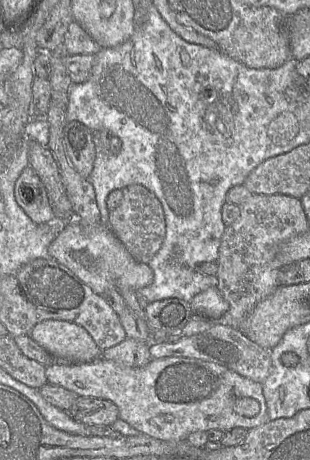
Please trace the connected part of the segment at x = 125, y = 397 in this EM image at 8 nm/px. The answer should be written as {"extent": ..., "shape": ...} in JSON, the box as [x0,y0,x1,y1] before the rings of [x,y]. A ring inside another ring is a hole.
{"extent":[45,357,269,440],"shape":[[[100,357],[92,362],[81,364],[55,362],[45,370],[47,381],[51,385],[73,391],[79,397],[100,398],[112,402],[118,408],[120,419],[141,434],[158,440],[185,440],[193,432],[207,432],[213,429],[223,432],[233,428],[250,430],[269,421],[262,384],[213,362],[187,357],[167,357],[151,359],[141,368],[130,368]],[[244,397],[253,398],[259,403],[260,410],[256,416],[248,418],[235,412],[235,400]]]}

